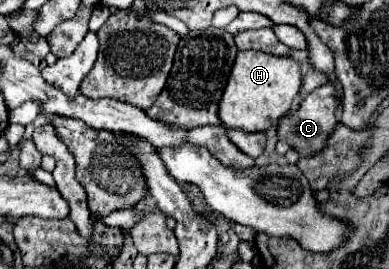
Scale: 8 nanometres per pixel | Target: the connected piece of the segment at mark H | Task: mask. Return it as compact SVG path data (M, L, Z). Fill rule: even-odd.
M243 50L237 54L235 64L225 86L219 118L225 128L241 128L245 132L263 132L277 124L277 120L291 108L293 98L301 90L301 70L291 56L265 54L261 50Z

